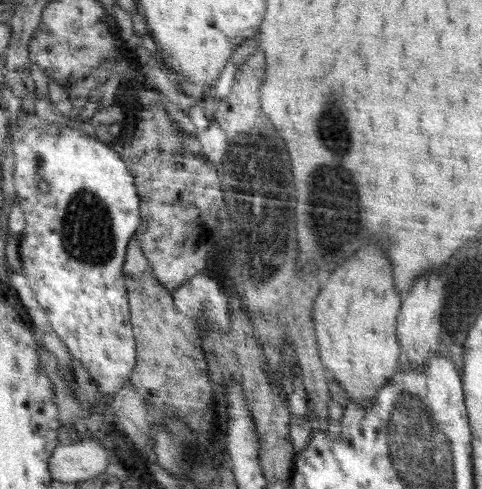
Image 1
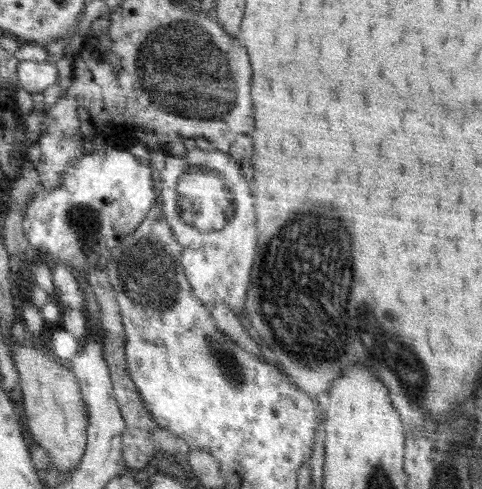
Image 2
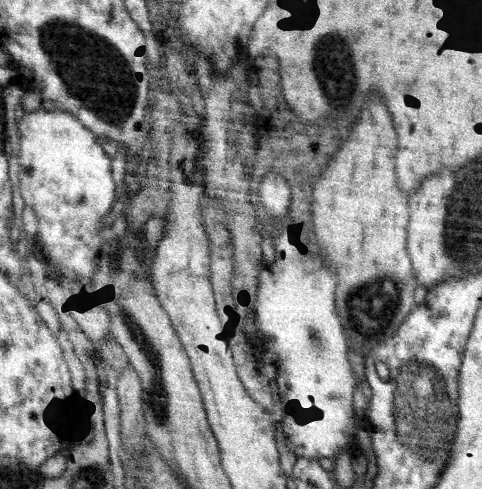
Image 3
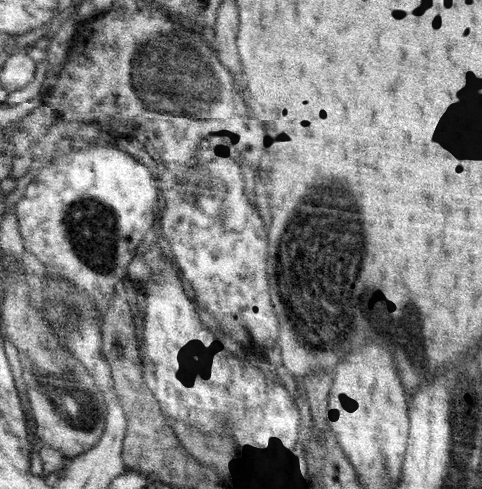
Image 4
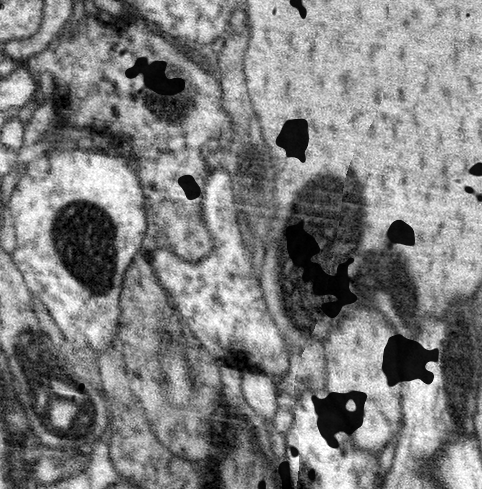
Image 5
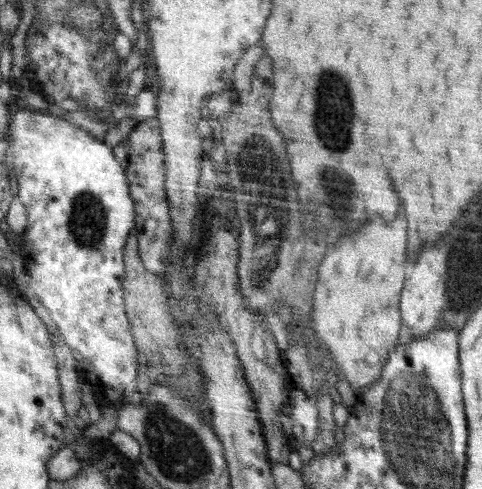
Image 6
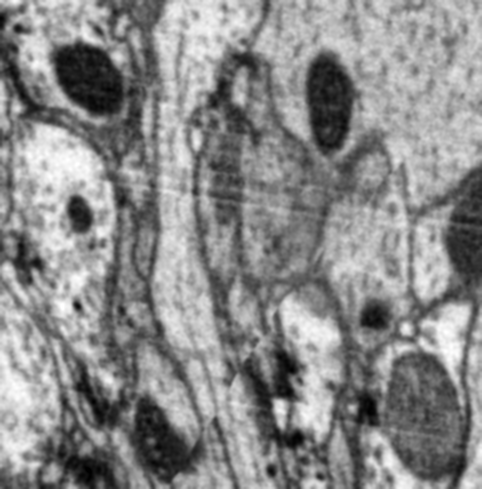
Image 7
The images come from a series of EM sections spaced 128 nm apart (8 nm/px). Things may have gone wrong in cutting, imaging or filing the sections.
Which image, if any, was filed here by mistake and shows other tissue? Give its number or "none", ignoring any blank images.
none

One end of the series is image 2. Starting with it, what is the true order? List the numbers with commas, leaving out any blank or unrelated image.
2, 4, 5, 1, 6, 7, 3

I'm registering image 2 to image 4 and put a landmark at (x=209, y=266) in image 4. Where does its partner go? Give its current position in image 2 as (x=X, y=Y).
(x=202, y=265)

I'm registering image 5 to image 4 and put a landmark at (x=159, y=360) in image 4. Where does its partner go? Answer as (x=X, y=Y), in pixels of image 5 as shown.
(x=151, y=368)

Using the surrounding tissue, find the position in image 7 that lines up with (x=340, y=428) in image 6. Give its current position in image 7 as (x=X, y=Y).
(x=345, y=422)

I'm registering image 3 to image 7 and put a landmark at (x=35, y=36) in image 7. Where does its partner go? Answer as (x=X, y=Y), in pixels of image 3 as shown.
(x=40, y=30)

